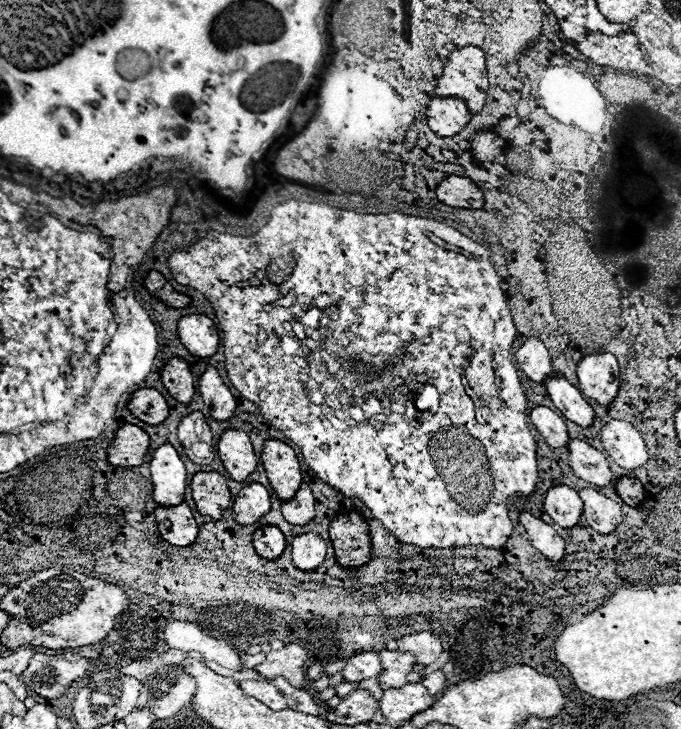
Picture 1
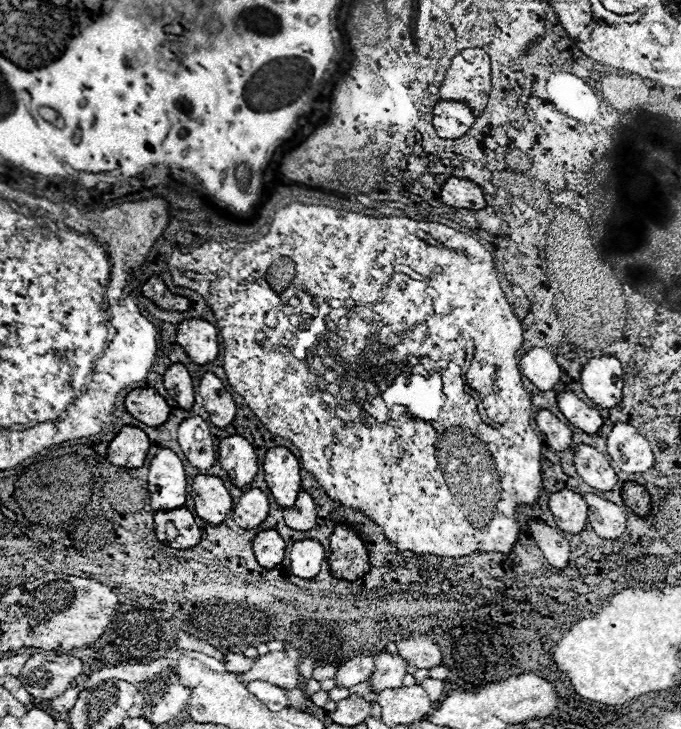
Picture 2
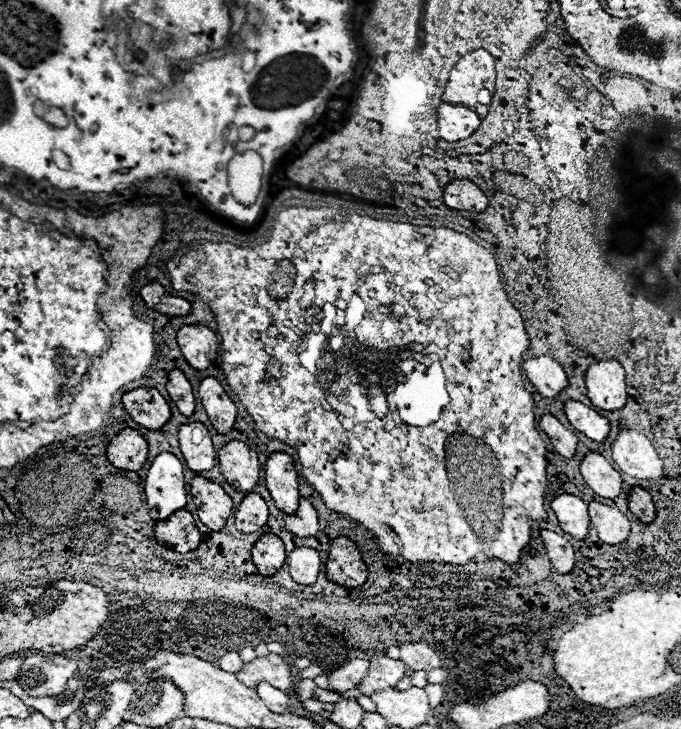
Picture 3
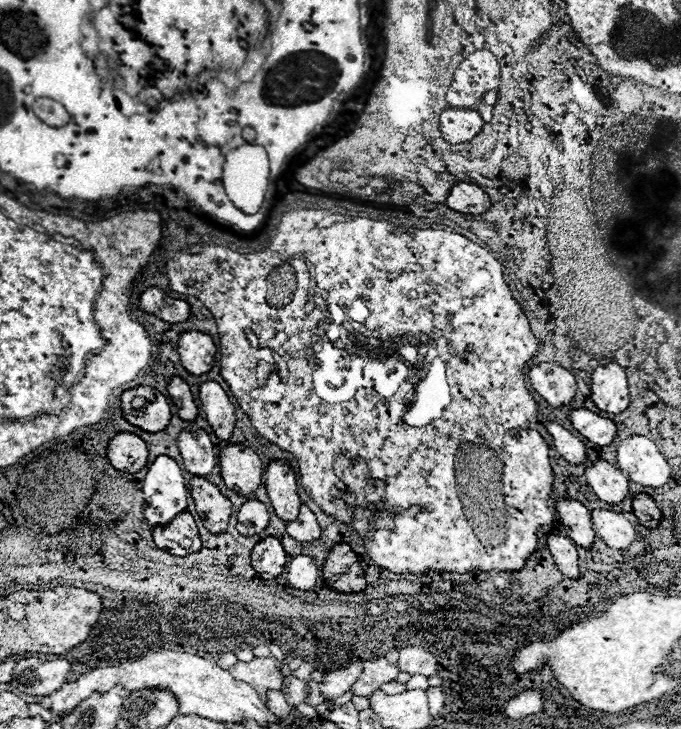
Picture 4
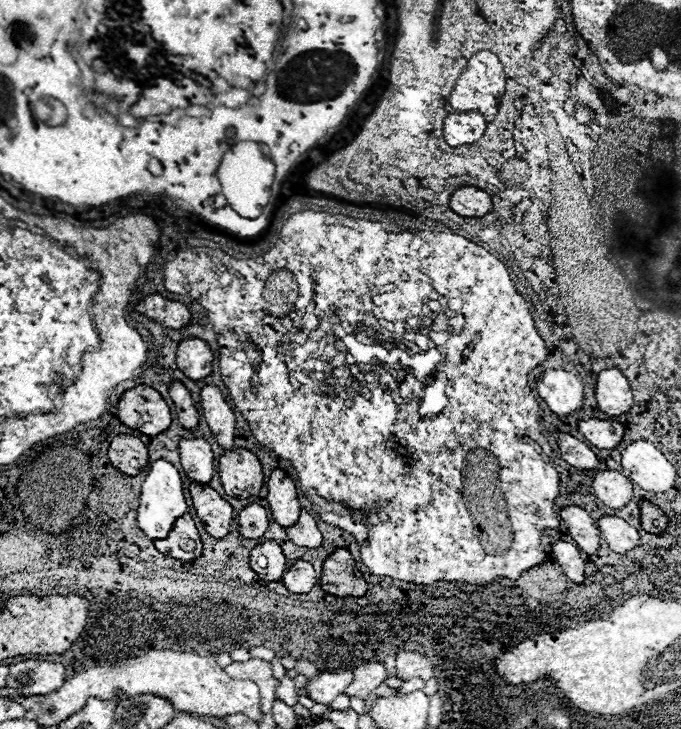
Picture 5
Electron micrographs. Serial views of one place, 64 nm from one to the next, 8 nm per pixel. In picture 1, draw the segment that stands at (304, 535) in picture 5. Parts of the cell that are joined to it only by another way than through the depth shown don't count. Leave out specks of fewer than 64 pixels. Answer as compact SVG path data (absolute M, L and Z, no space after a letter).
M302 484L292 502L282 502L282 516L286 522L294 526L306 526L310 520L314 520L314 494L308 488L308 484Z

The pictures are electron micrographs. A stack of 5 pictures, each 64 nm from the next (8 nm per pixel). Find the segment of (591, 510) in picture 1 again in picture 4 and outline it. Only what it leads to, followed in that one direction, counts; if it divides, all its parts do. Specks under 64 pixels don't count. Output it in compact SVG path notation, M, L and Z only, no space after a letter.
M592 510L592 522L594 522L596 534L612 550L626 550L636 540L634 526L618 512L612 512L612 510Z

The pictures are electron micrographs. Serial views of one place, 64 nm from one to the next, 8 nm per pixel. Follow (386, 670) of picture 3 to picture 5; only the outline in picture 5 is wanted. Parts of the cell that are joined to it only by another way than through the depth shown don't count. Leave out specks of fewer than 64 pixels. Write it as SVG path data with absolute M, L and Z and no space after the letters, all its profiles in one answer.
M366 662L358 668L354 668L354 680L352 684L344 690L348 698L358 696L362 700L368 698L368 694L380 686L386 680L386 666L382 662Z

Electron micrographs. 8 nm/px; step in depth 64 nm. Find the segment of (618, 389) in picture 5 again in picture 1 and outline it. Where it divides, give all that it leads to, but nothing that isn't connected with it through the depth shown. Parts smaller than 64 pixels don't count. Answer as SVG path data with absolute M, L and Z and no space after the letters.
M612 354L586 356L578 368L578 388L602 406L612 404L620 388L620 366Z

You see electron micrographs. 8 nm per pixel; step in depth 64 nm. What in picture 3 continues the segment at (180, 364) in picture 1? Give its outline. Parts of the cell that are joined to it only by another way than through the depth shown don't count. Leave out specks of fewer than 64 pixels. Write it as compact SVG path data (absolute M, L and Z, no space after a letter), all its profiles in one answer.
M174 370L174 372L168 374L166 390L168 390L170 398L174 400L174 404L176 404L180 414L184 414L184 416L192 416L194 414L196 398L192 394L192 386L190 386L188 378L180 370Z

